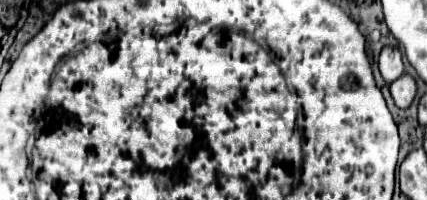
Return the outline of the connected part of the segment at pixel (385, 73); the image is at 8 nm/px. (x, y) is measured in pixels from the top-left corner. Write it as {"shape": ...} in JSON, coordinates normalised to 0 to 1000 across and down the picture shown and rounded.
{"shape":[[[904,225],[895,245],[895,265],[890,265],[885,335],[890,335],[890,365],[895,365],[895,385],[899,385],[904,415],[918,415],[923,395],[932,395],[946,365],[937,245],[932,235],[918,235],[918,225]]]}

